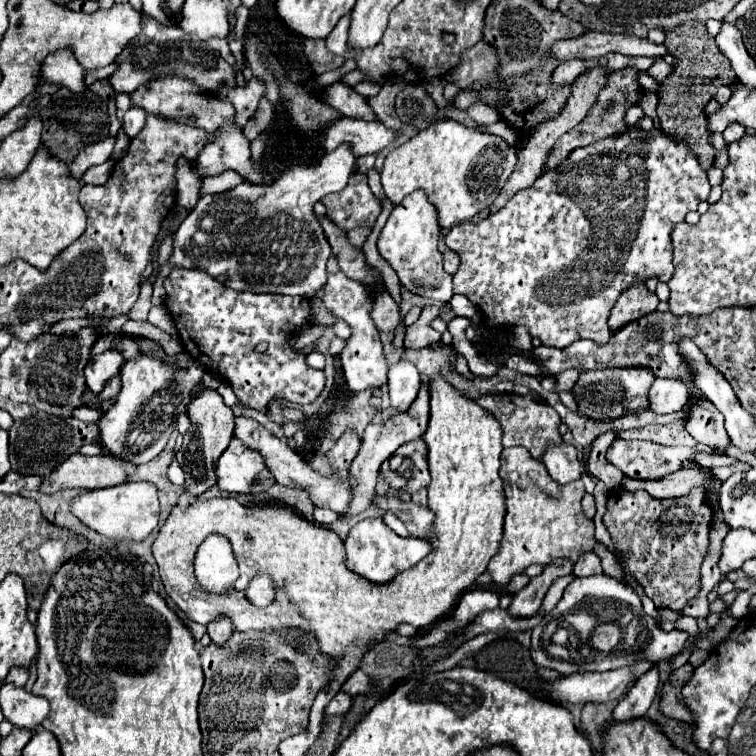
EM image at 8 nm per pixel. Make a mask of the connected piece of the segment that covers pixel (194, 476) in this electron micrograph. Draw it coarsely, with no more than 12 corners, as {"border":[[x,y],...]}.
{"border":[[214,390],[188,406],[192,426],[176,460],[198,498],[234,436],[234,414]]}

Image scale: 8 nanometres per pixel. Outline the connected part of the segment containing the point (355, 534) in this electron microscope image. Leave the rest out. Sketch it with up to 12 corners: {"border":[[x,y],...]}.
{"border":[[366,518],[344,540],[346,566],[388,584],[430,554]]}

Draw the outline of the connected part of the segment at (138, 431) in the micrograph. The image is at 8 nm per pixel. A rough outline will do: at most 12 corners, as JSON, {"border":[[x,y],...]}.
{"border":[[152,356],[122,366],[98,420],[106,454],[146,464],[204,368]]}

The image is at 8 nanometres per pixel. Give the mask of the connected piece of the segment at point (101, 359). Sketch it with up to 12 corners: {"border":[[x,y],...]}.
{"border":[[108,350],[90,358],[86,386],[100,394],[104,384],[120,372],[122,354]]}

